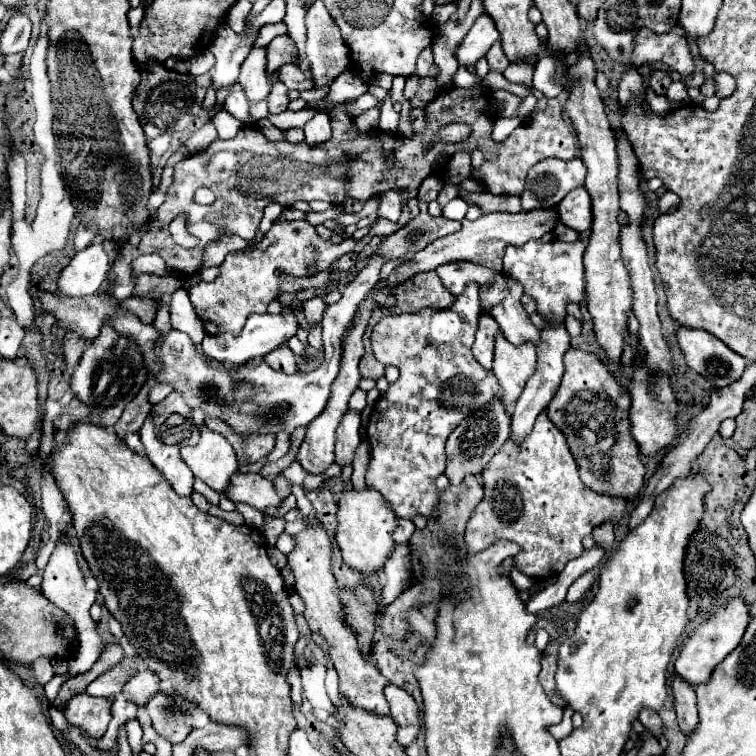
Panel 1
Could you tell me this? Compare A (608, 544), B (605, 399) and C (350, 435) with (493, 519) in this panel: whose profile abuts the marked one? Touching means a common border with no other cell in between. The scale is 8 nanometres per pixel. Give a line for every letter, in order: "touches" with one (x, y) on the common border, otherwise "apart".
A: touches (601, 524)
B: touches (576, 462)
C: apart

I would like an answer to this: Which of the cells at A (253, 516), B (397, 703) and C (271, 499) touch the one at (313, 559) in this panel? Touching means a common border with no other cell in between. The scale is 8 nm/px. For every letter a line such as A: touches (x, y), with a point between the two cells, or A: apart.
A: apart
B: touches (387, 700)
C: apart

